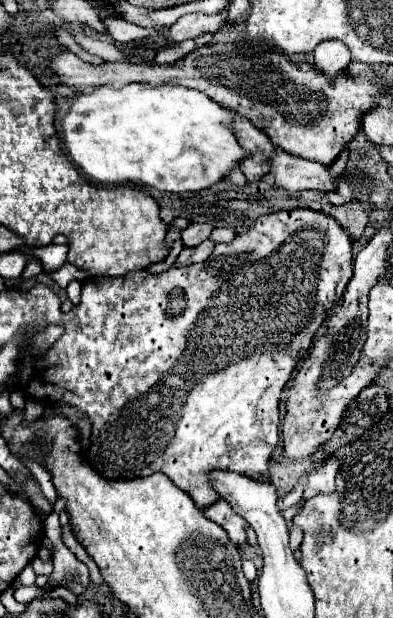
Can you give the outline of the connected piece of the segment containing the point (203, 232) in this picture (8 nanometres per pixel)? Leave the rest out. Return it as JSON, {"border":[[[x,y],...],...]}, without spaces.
{"border":[[[190,224],[186,230],[182,230],[182,242],[184,246],[198,246],[206,238],[210,238],[212,226],[210,224]]]}

